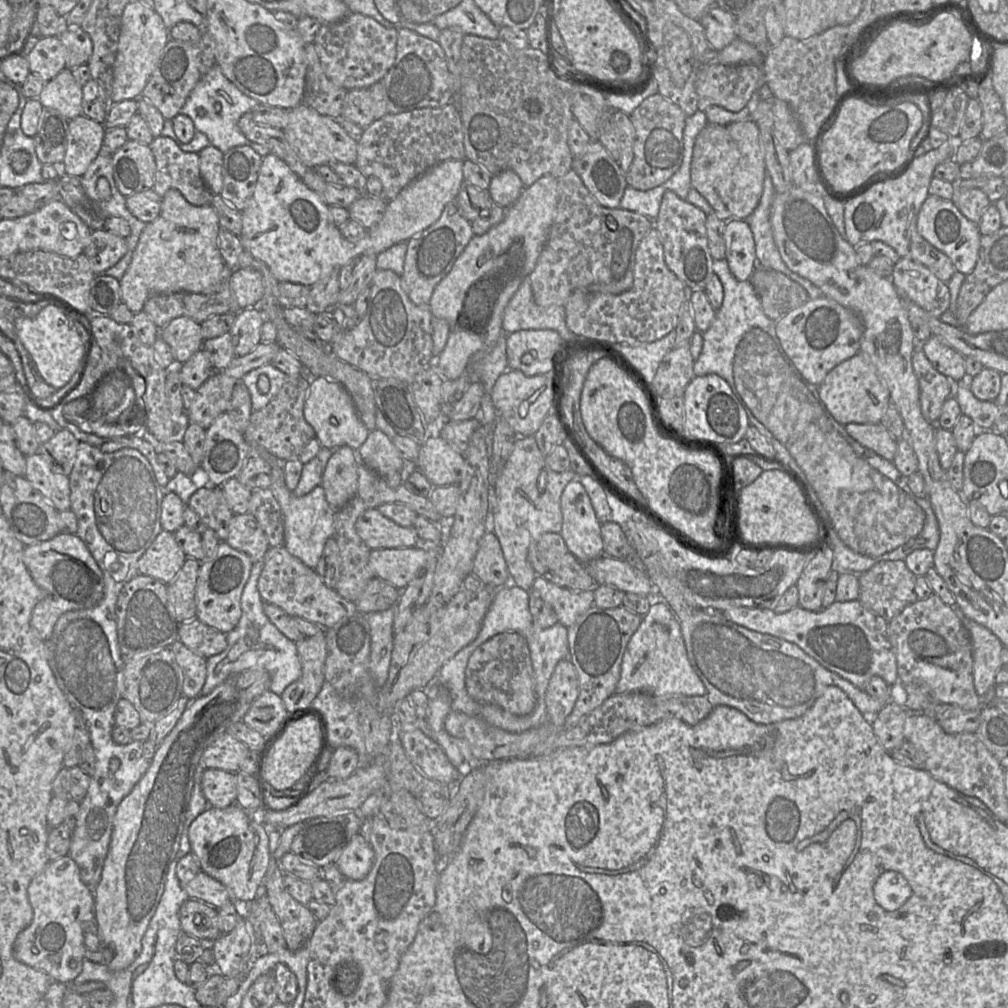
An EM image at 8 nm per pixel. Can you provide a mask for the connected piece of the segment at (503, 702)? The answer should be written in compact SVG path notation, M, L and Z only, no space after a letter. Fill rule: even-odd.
M505 632L481 644L470 656L465 673L468 695L477 703L493 705L522 717L536 704L535 678L526 638L518 632Z

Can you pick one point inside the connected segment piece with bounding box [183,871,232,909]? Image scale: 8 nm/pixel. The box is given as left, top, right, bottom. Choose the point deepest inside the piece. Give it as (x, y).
(203, 887)

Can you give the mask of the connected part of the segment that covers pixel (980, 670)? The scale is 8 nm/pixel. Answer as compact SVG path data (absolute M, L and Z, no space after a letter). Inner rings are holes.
M963 617L963 624L971 636L976 692L986 704L991 704L995 698L995 678L1000 668L1004 646L985 626L966 617Z

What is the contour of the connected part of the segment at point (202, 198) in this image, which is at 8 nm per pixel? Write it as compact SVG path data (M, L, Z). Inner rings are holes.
M158 136L149 144L155 164L153 190L162 197L170 189L180 191L183 197L194 206L207 206L211 204L213 194L207 189L199 169L199 154L185 152L176 140L167 136Z

